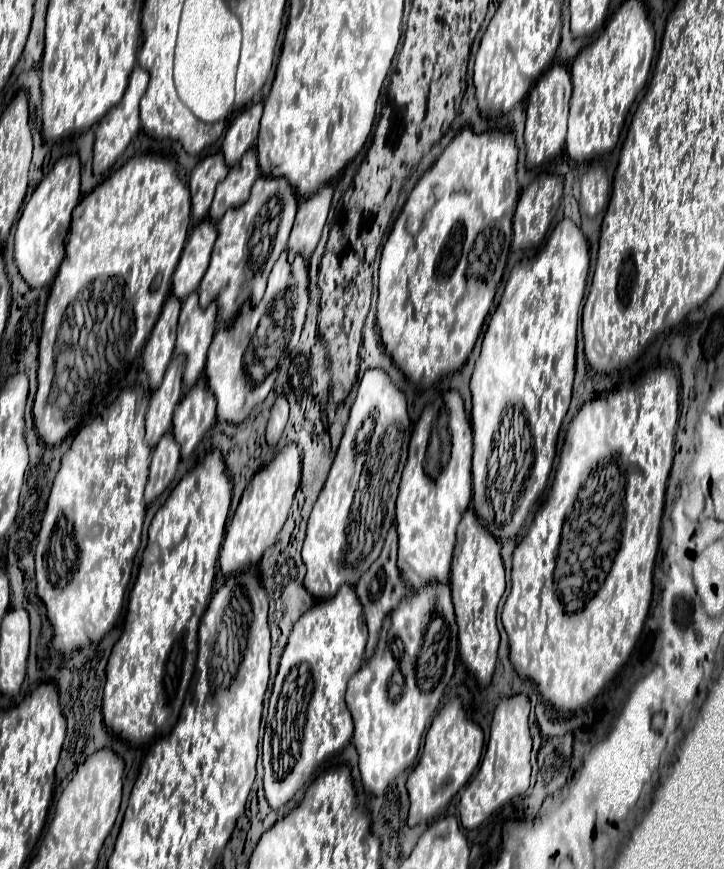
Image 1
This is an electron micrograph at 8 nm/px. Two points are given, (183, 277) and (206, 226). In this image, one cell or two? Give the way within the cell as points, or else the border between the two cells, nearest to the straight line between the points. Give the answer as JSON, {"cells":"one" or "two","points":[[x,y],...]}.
{"cells":"one","points":[[185,263],[194,263],[207,249]]}

